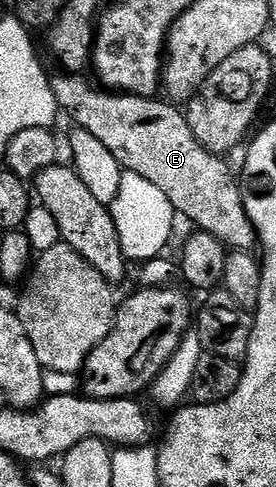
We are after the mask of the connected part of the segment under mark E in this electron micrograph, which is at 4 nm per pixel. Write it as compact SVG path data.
M61 75L62 77L54 77L50 82L52 91L56 95L56 103L59 110L63 114L66 113L75 122L73 123L77 128L88 131L89 134L94 135L97 139L100 139L101 143L104 143L105 147L116 157L119 163L122 165L123 170L128 173L135 173L141 175L142 178L148 179L148 183L153 183L159 191L164 191L164 195L168 195L168 203L172 203L175 214L187 217L188 220L194 224L195 230L207 233L208 235L216 235L216 239L220 239L220 243L226 245L227 250L233 251L235 249L249 249L253 250L258 245L258 233L254 229L252 219L248 217L248 211L244 205L244 199L242 198L242 187L239 178L230 170L229 160L223 159L217 153L209 153L205 147L199 143L196 139L196 135L192 135L192 127L188 127L188 119L185 112L177 104L171 103L169 100L155 99L154 97L137 97L131 93L119 93L117 91L107 91L105 88L99 87L93 80L85 81L85 76L82 75Z

